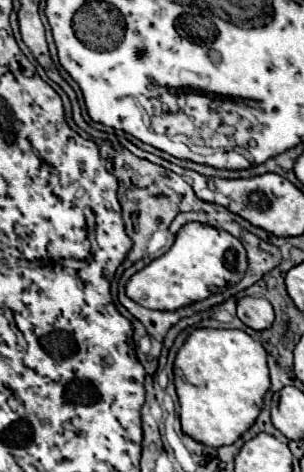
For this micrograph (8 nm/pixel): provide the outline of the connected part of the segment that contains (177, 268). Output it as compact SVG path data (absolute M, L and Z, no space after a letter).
M189 221L179 229L175 243L165 255L151 261L127 281L125 293L129 299L147 309L173 311L193 301L201 301L211 293L219 293L227 285L241 281L245 269L247 255L245 247L237 237L233 237L229 231L203 225L199 221Z

